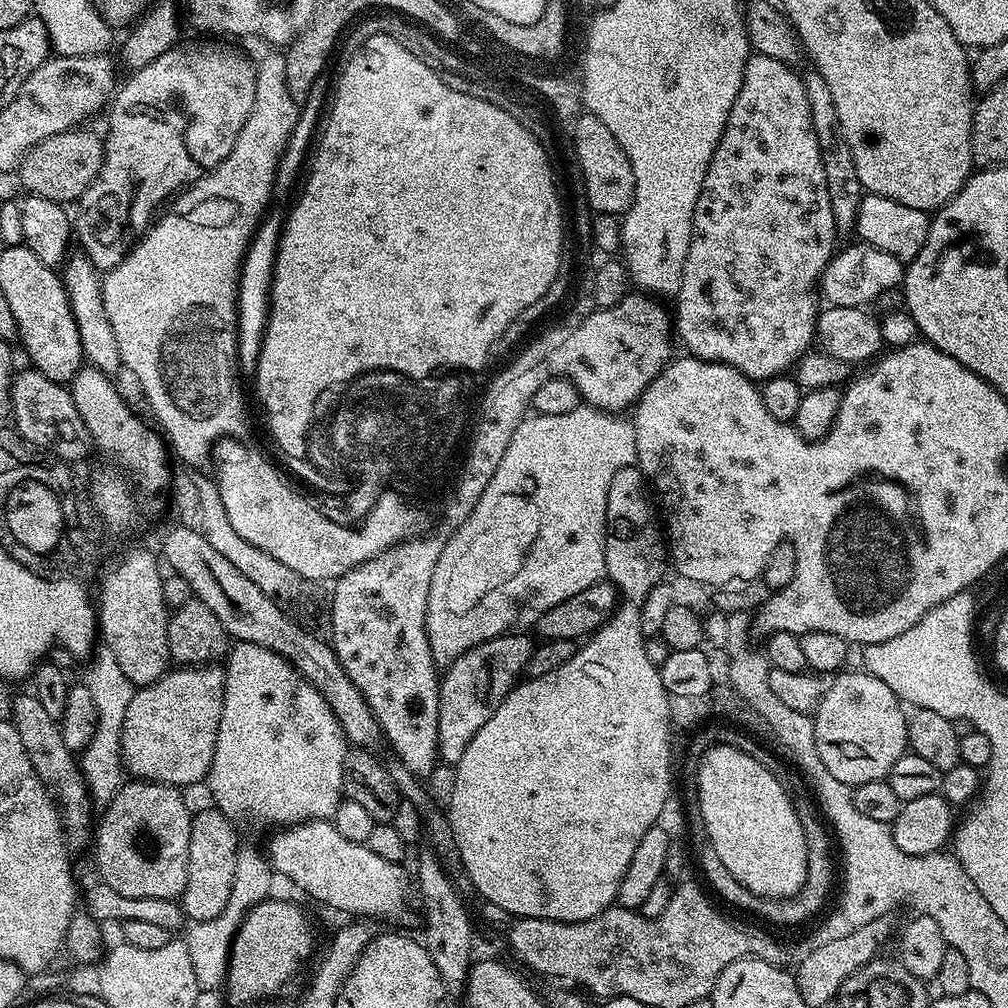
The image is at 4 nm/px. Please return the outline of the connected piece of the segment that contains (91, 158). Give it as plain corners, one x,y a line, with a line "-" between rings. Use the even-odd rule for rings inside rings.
77,126
71,132
54,134
38,142
20,159
18,173
25,193
50,198
54,202
67,205
68,200
79,201
80,195
94,182
102,170
104,142
98,135
87,132
87,127

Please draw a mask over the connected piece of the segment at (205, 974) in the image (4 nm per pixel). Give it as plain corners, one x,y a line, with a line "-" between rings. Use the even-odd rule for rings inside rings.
245,847
236,857
236,869
234,870
234,886
230,886
230,898
218,918
201,924
192,922
187,925
182,939
190,954
191,969
197,979
197,986
201,989
223,989
228,978
228,959
232,943
240,924
244,921
244,915
254,906
258,906
263,900
269,899
268,876
270,877
270,865
263,855
260,856
254,849

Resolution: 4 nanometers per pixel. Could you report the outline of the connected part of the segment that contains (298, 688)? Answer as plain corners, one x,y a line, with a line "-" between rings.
236,642
231,645
226,657
224,670
224,701
222,702
222,722
218,724
218,738
214,746
214,762
206,777
206,785
212,791
211,803
226,818
233,822
249,820
252,824
276,824
275,826
291,826
305,824
307,820
331,820
338,810
344,791
344,754
346,741
344,731
338,718
331,712
326,698
296,668
288,663
272,649
262,645

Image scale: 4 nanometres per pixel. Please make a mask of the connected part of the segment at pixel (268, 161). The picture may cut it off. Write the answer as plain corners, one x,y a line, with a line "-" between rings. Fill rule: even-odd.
269,52
272,53
256,64
254,106
250,110
248,127
240,131
238,142
234,142
234,150
211,169
213,172
209,176
208,173
201,175
197,183
185,187
167,205
168,213
161,220
159,217
136,241
128,257
102,276
106,318
110,318
110,326
114,326
114,335
118,337
121,365
136,375
156,415
155,423
162,429
175,459
201,470
208,468
218,441
239,437
244,428
244,396
236,385
240,269
244,253
269,211
270,206
264,200
274,193
275,172
280,168
288,139
300,117
300,108
294,98
290,98
286,86
284,52

